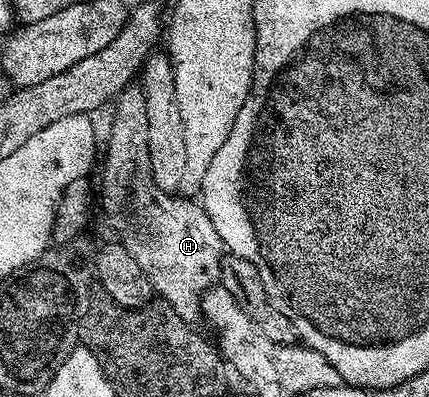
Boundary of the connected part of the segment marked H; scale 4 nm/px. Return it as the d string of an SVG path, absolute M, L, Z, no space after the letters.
M132 83L119 94L115 105L115 118L111 121L111 134L107 137L107 158L101 166L107 171L106 207L114 225L138 258L139 264L146 266L150 274L151 288L158 296L171 305L177 315L188 323L195 323L201 317L201 302L206 290L220 280L225 264L225 246L217 227L209 219L198 200L167 193L155 185L153 171L149 163L149 115L145 107L145 95L138 84Z

